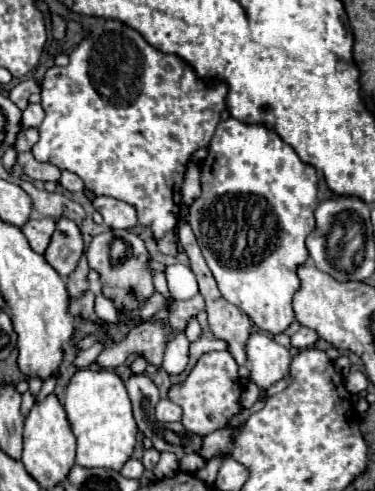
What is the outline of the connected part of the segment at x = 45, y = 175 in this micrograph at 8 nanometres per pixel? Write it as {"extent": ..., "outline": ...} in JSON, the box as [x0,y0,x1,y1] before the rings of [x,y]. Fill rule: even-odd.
{"extent":[18,153,60,181],"outline":[[[20,153],[18,155],[18,165],[24,169],[24,173],[30,179],[38,179],[38,181],[58,181],[60,177],[60,169],[56,165],[50,163],[40,163],[32,157],[32,153]]]}

